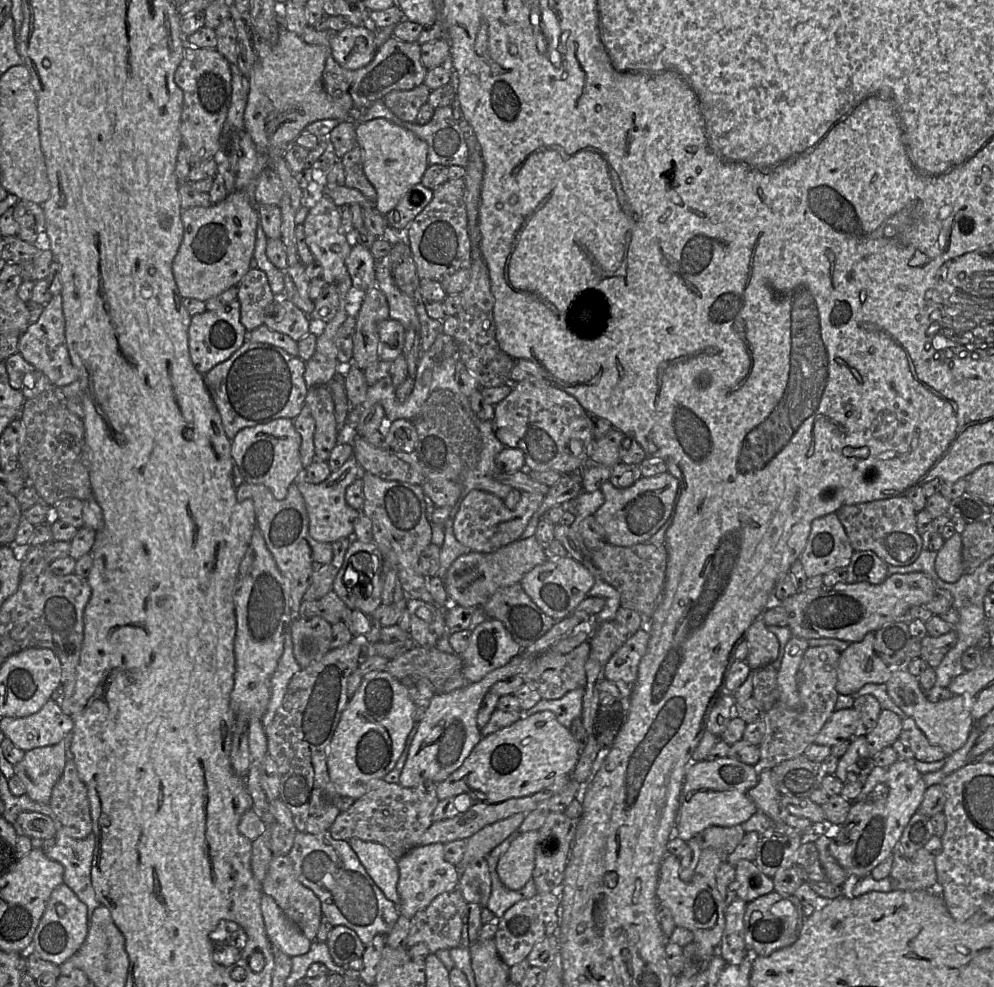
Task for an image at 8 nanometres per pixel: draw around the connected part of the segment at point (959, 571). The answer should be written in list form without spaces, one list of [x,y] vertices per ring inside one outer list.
[[[955,533],[949,540],[945,541],[937,552],[935,570],[937,575],[947,583],[957,582],[964,574],[961,535]]]

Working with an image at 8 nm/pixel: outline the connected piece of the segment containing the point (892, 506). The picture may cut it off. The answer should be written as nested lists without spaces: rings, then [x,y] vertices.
[[[906,496],[842,506],[836,514],[855,551],[871,550],[888,565],[908,566],[923,550],[923,539],[917,531],[917,512]]]

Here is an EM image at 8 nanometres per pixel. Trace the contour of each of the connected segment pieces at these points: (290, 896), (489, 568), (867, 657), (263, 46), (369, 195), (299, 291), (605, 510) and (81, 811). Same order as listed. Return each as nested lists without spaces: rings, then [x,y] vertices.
[[[273,856],[267,875],[262,882],[263,894],[272,897],[284,915],[311,941],[315,941],[323,917],[319,898],[302,885],[289,856]]]
[[[535,536],[518,539],[492,553],[470,552],[459,556],[448,568],[443,580],[445,591],[451,604],[482,607],[497,590],[520,583],[526,573],[547,560]]]
[[[869,632],[865,635],[863,640],[860,642],[850,643],[848,648],[841,652],[838,664],[838,678],[836,683],[836,690],[839,694],[842,695],[852,695],[857,692],[860,688],[868,683],[873,684],[886,684],[886,682],[892,676],[892,669],[887,666],[876,654],[874,651],[874,642],[875,642],[875,632]]]
[[[285,27],[280,28],[279,39],[274,46],[258,39],[257,60],[248,78],[249,93],[244,112],[244,132],[251,136],[260,153],[268,154],[271,159],[284,157],[286,150],[295,144],[295,140],[307,125],[325,119],[349,120],[347,111],[331,100],[324,89],[322,74],[325,63],[326,48],[324,46],[307,44],[301,37]]]
[[[359,145],[348,151],[340,159],[345,172],[345,186],[361,192],[367,199],[375,204],[376,190],[368,181],[363,170],[363,161]]]
[[[299,262],[281,271],[284,274],[285,283],[283,298],[288,299],[307,316],[310,316],[315,303],[309,297],[310,281],[305,275],[305,266]]]
[[[666,472],[642,477],[626,488],[616,488],[606,481],[600,488],[604,503],[593,515],[605,532],[605,540],[615,546],[632,546],[646,543],[669,518],[679,490],[679,480]]]
[[[66,760],[63,774],[52,789],[50,807],[67,836],[84,839],[92,833],[87,788],[74,761]]]

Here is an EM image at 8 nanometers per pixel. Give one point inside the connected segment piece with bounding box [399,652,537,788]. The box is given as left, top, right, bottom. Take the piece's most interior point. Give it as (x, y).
(448, 732)

